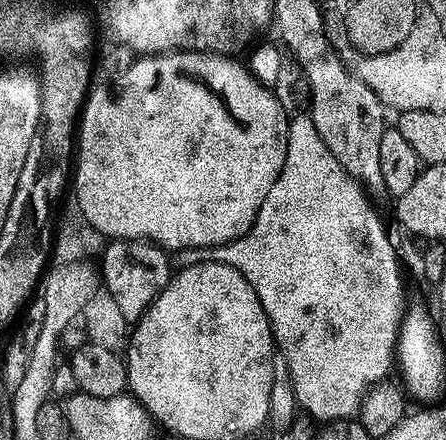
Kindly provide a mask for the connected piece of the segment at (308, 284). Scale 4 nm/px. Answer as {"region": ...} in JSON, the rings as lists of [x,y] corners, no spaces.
{"region":[[[310,115],[291,116],[287,121],[287,145],[285,146],[285,166],[281,174],[277,174],[277,182],[269,186],[269,194],[265,194],[265,202],[261,202],[261,210],[257,210],[257,218],[253,226],[241,238],[237,238],[228,244],[222,244],[216,248],[180,248],[174,253],[173,264],[176,269],[188,268],[191,264],[201,264],[204,260],[216,260],[225,266],[233,266],[253,286],[261,306],[271,323],[271,330],[275,337],[275,347],[278,355],[285,358],[289,366],[289,374],[293,382],[293,390],[296,392],[296,402],[303,412],[307,411],[312,416],[310,419],[327,420],[325,422],[338,422],[352,419],[358,413],[368,393],[377,384],[382,384],[393,372],[393,365],[397,360],[397,345],[399,342],[399,330],[403,325],[405,309],[408,307],[407,292],[403,289],[403,272],[399,269],[399,256],[395,253],[395,244],[383,225],[377,209],[371,205],[368,189],[354,180],[346,170],[329,154],[329,146],[321,142],[321,134],[317,134],[317,126],[313,126]]]}

